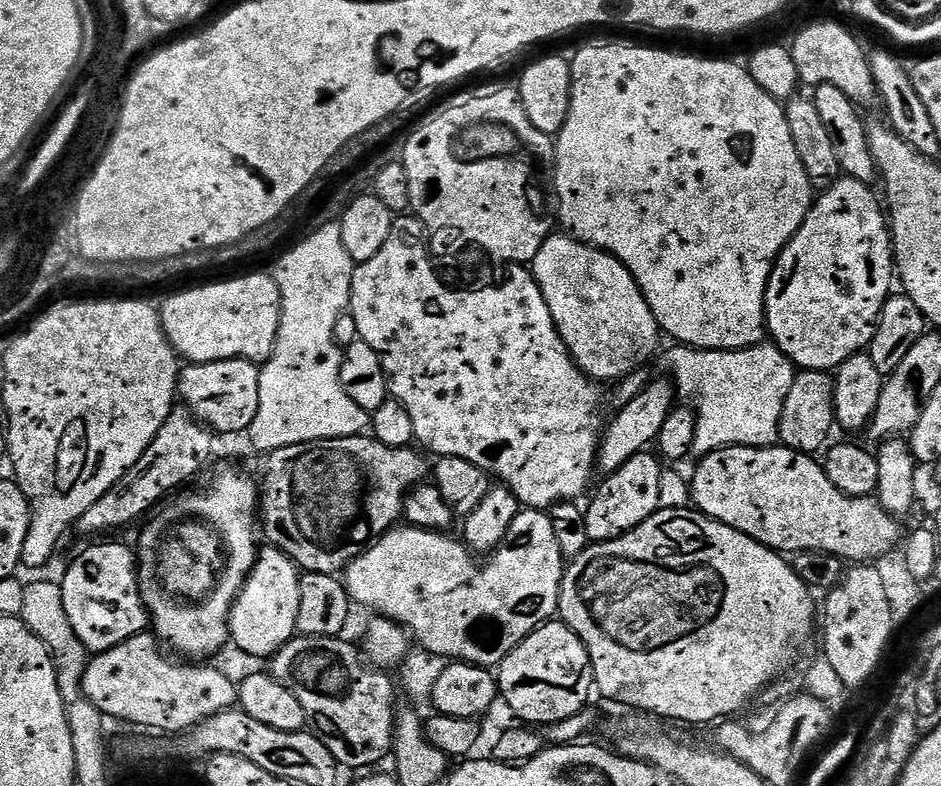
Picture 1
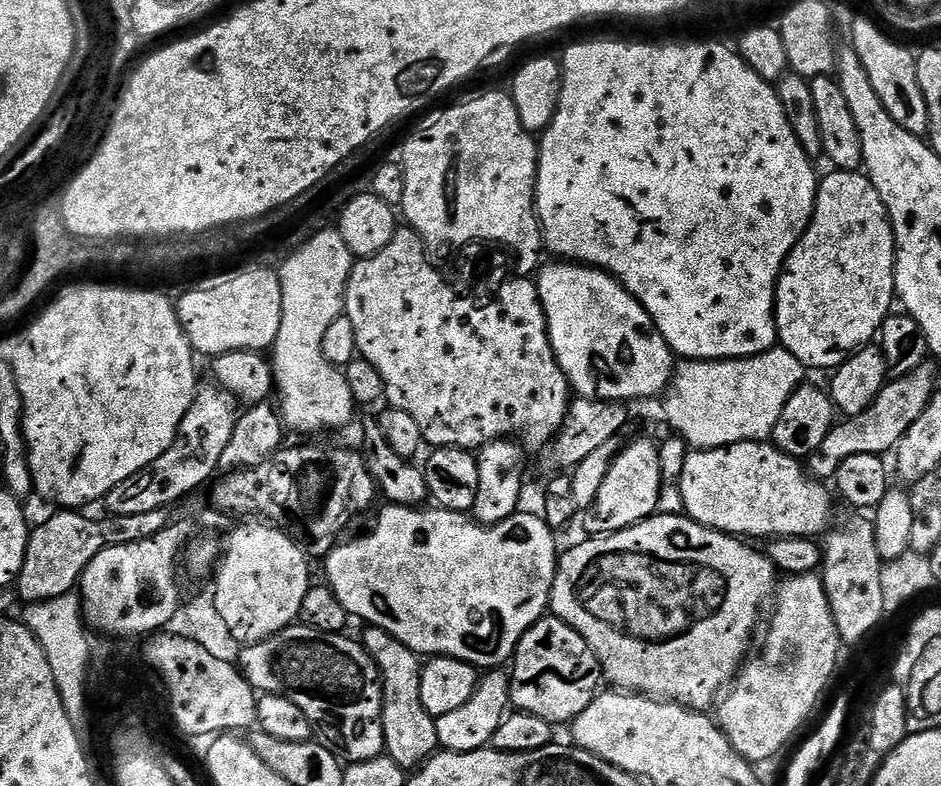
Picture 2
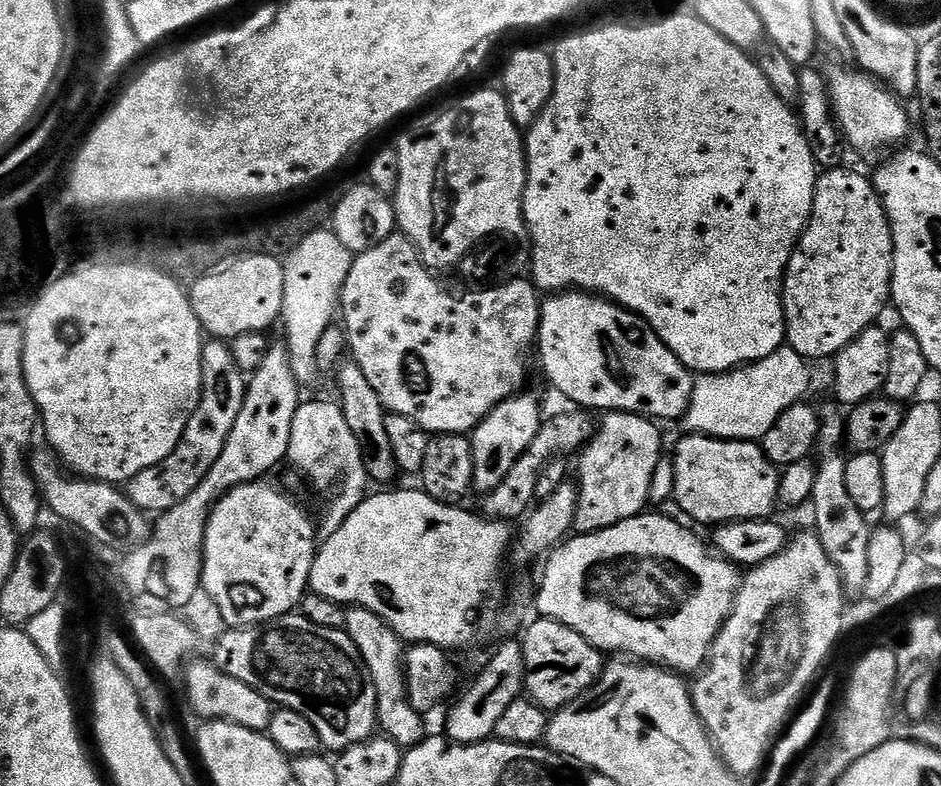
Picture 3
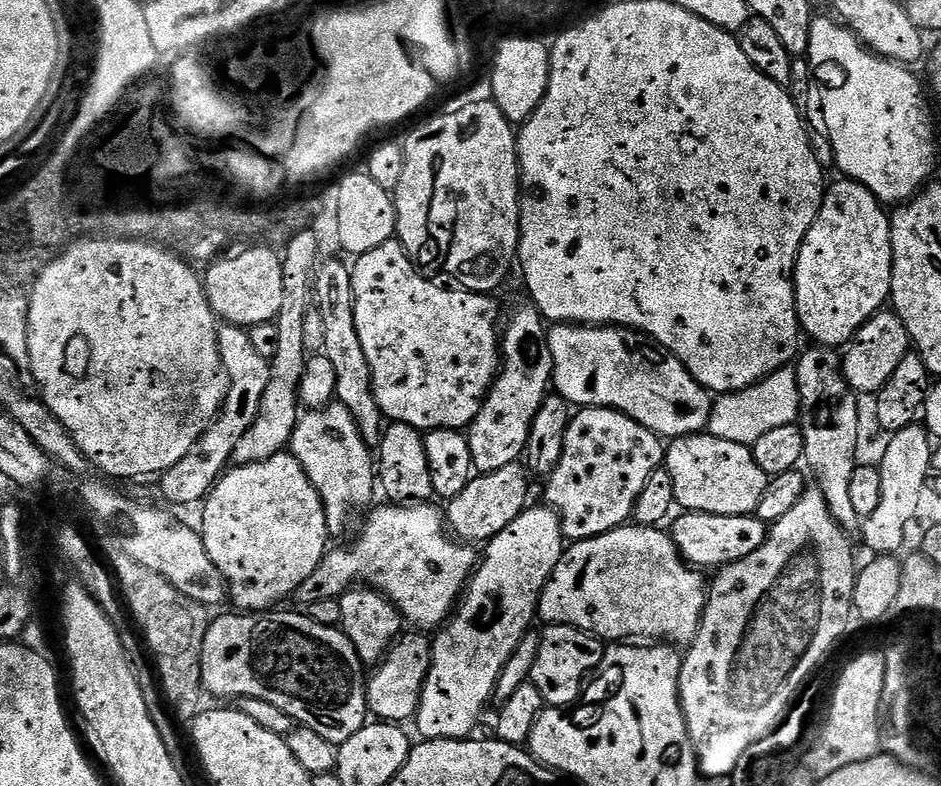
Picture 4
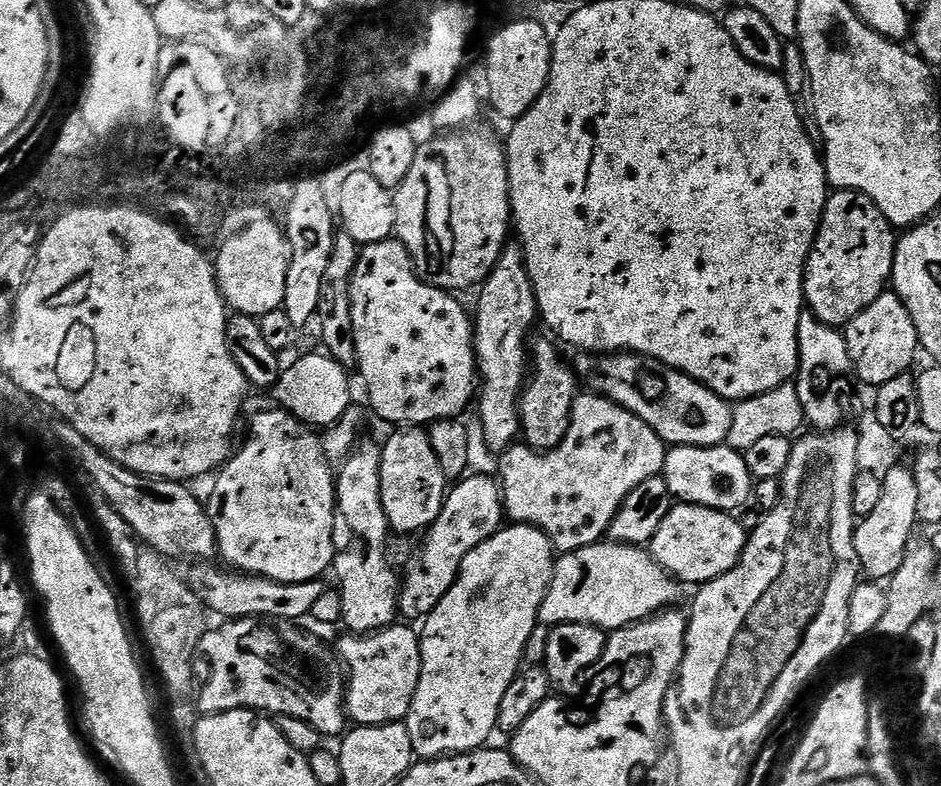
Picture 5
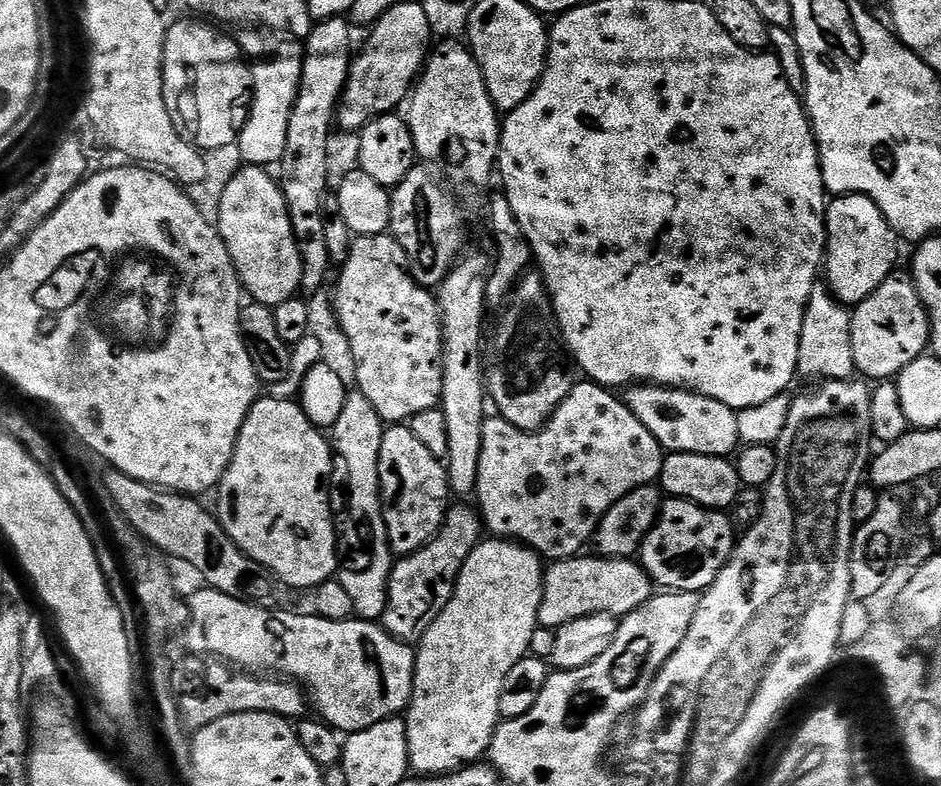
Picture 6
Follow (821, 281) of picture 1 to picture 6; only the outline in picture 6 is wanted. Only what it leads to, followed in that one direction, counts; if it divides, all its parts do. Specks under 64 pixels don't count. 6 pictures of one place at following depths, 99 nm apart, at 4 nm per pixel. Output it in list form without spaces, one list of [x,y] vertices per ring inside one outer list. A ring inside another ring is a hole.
[[[837,196],[828,206],[828,242],[822,261],[829,292],[845,306],[861,304],[886,278],[893,275],[894,233],[882,210],[868,196]]]

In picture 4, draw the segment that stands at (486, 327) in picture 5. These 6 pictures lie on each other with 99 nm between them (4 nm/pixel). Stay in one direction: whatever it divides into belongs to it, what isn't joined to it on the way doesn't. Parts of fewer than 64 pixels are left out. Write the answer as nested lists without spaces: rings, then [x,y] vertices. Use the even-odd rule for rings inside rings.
[[[525,302],[513,310],[508,325],[505,328],[503,325],[500,371],[466,432],[477,473],[502,470],[502,466],[515,464],[525,455],[532,423],[552,387],[552,355],[546,321],[535,304]]]

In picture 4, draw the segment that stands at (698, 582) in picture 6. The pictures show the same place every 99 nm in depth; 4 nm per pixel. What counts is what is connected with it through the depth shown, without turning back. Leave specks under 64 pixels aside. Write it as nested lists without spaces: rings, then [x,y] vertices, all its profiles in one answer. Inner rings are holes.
[[[684,512],[671,521],[670,535],[676,549],[689,565],[700,570],[719,570],[746,559],[768,536],[769,525],[751,516],[719,516],[705,512]]]

